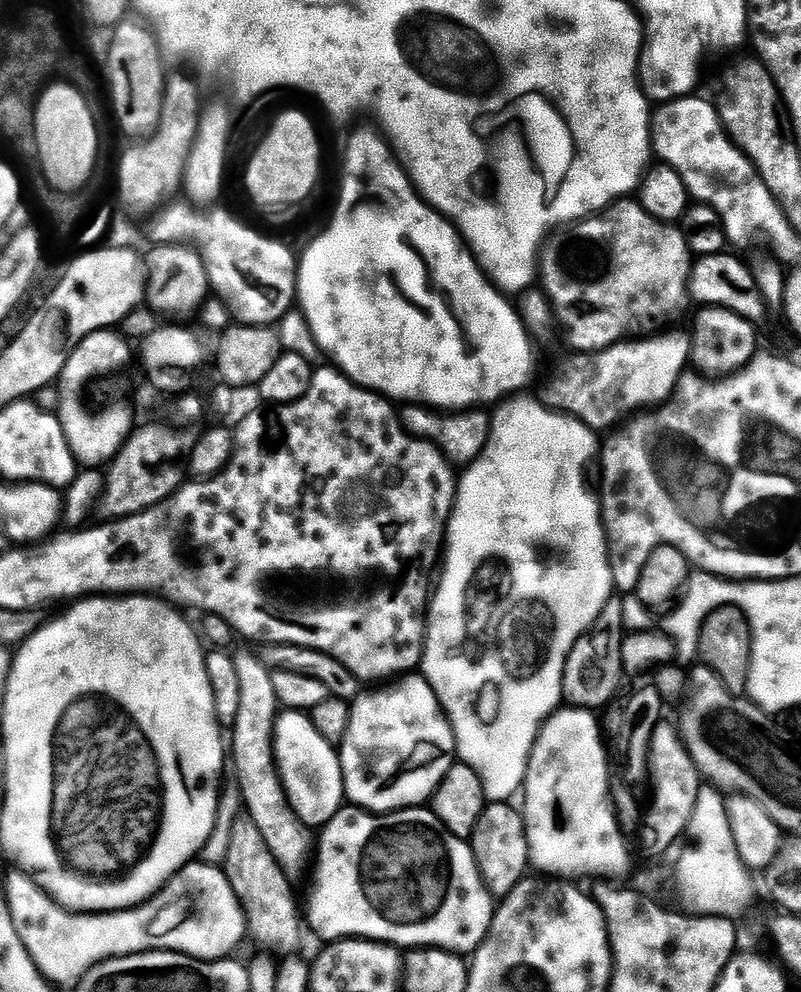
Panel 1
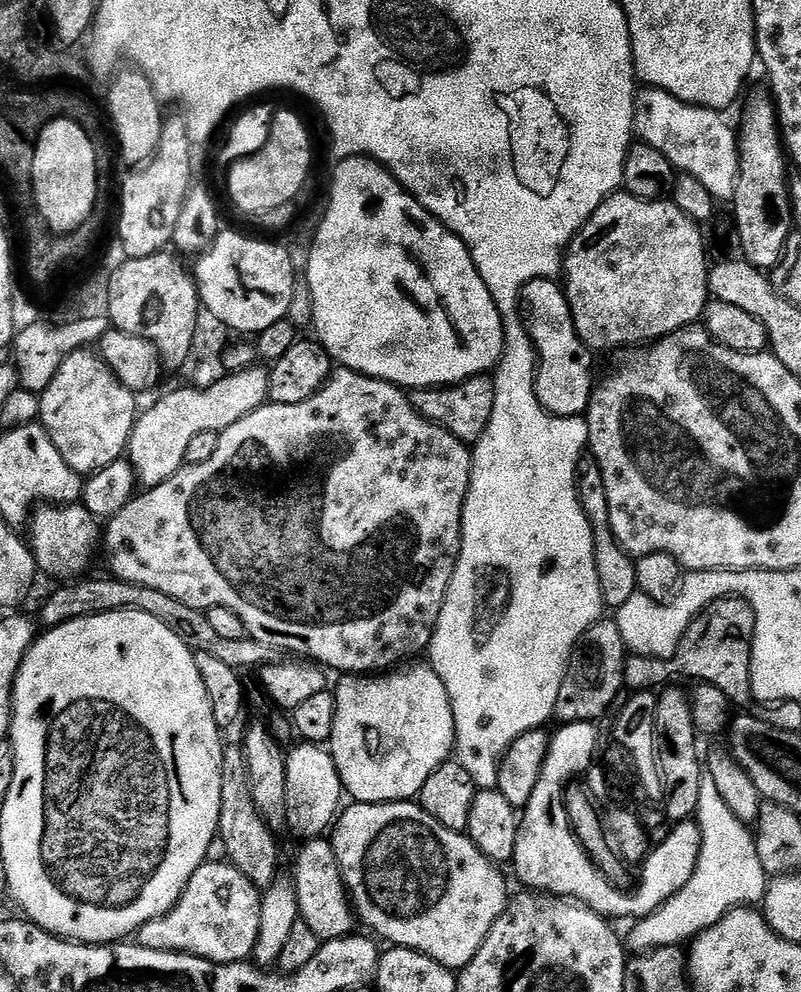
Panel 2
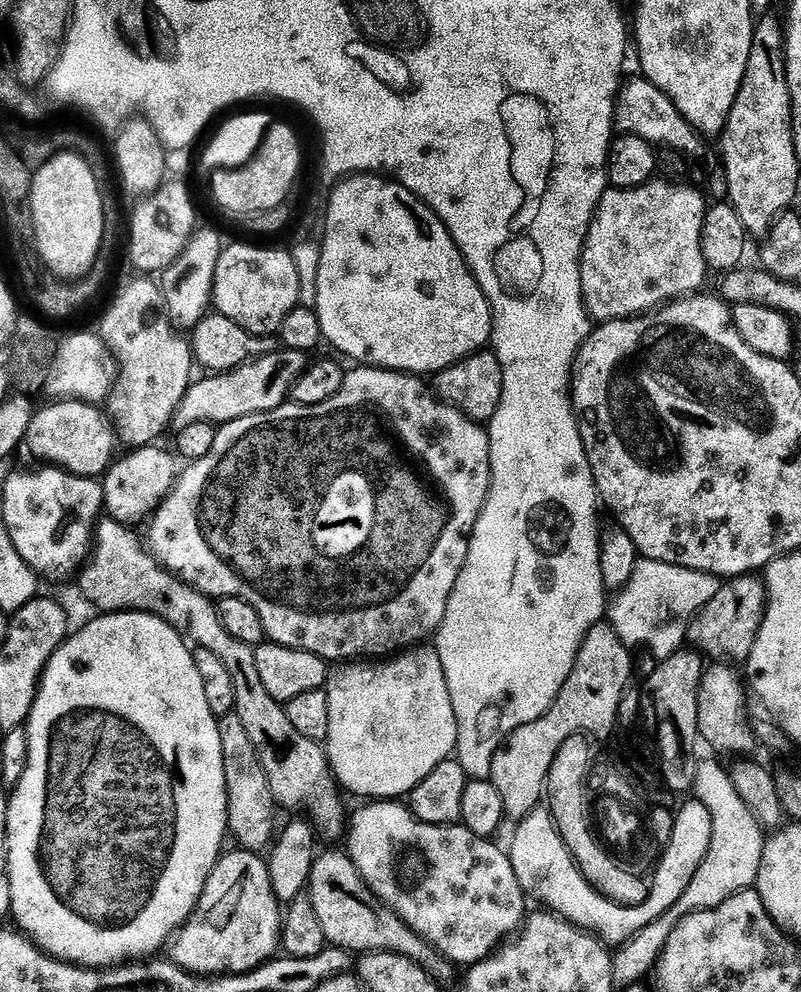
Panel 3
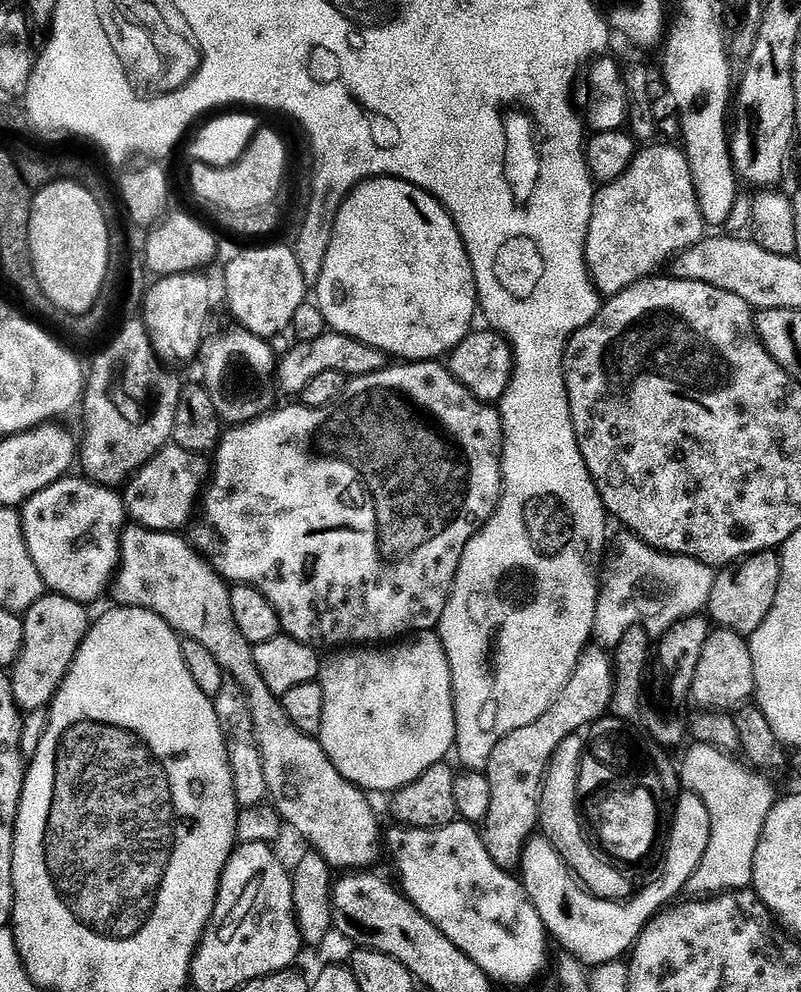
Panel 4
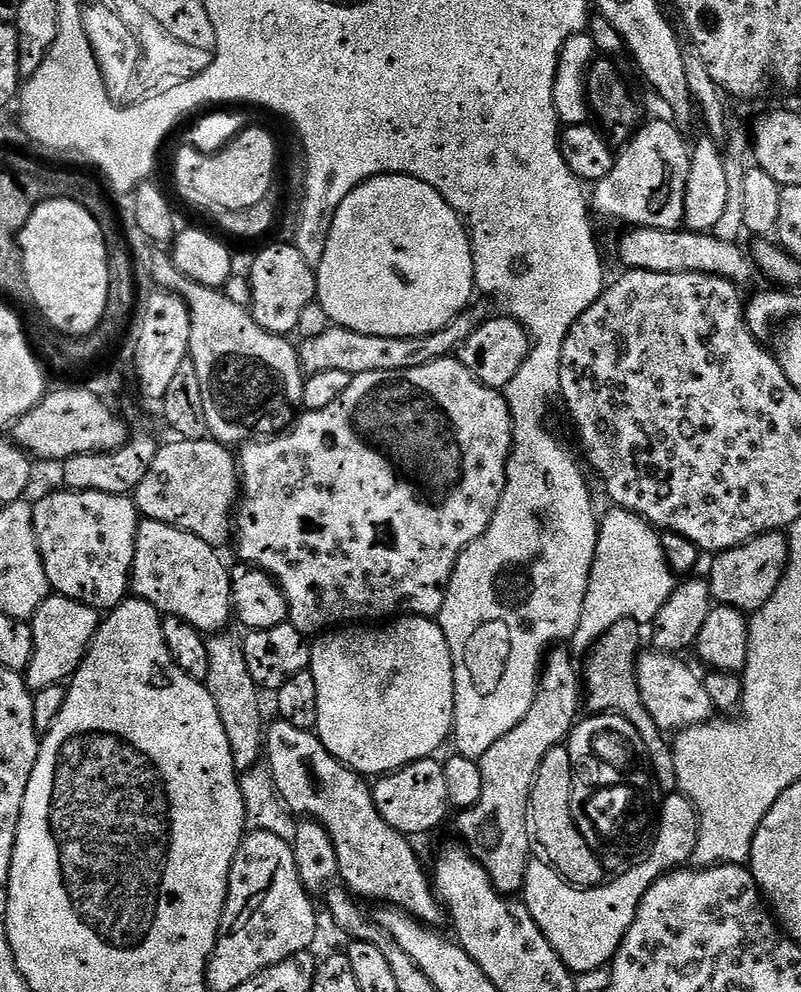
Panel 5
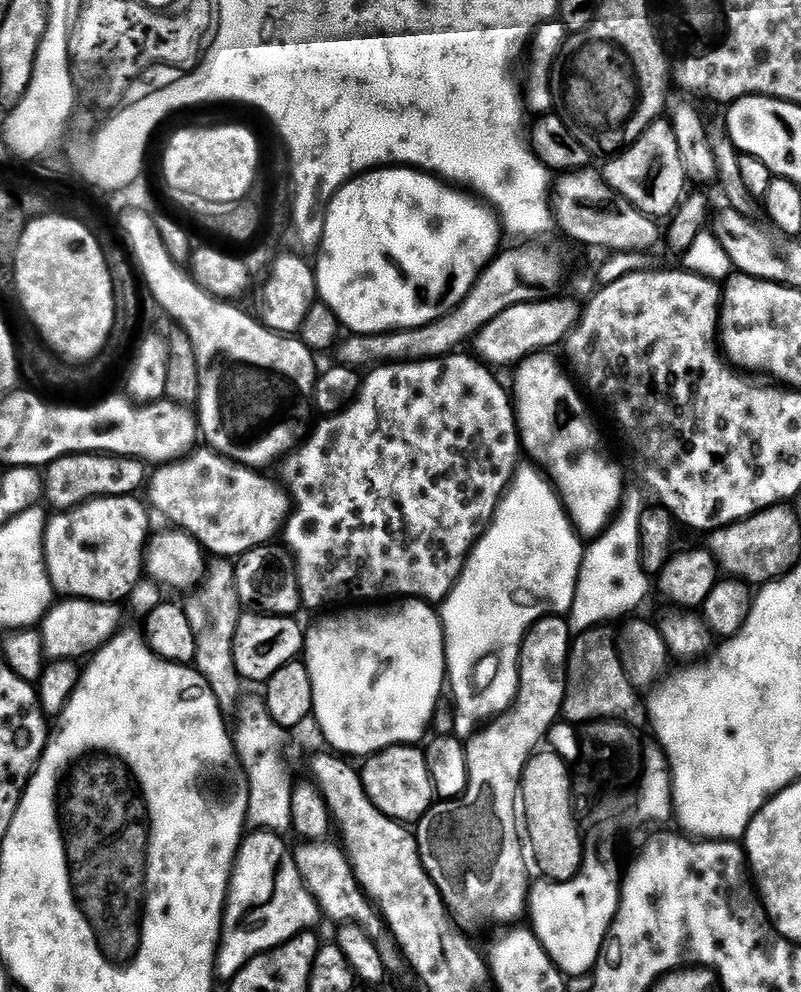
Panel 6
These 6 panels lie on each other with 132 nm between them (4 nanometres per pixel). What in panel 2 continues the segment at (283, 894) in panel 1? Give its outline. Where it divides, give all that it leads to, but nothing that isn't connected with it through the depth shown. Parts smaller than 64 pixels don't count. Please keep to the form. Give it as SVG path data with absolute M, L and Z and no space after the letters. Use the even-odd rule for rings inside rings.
M237 743L224 745L222 758L222 810L220 811L219 838L225 843L227 859L232 867L246 877L251 884L267 890L277 883L276 867L280 864L280 852L276 849L273 829L260 816L252 797L248 781L248 763L244 761L244 749Z

